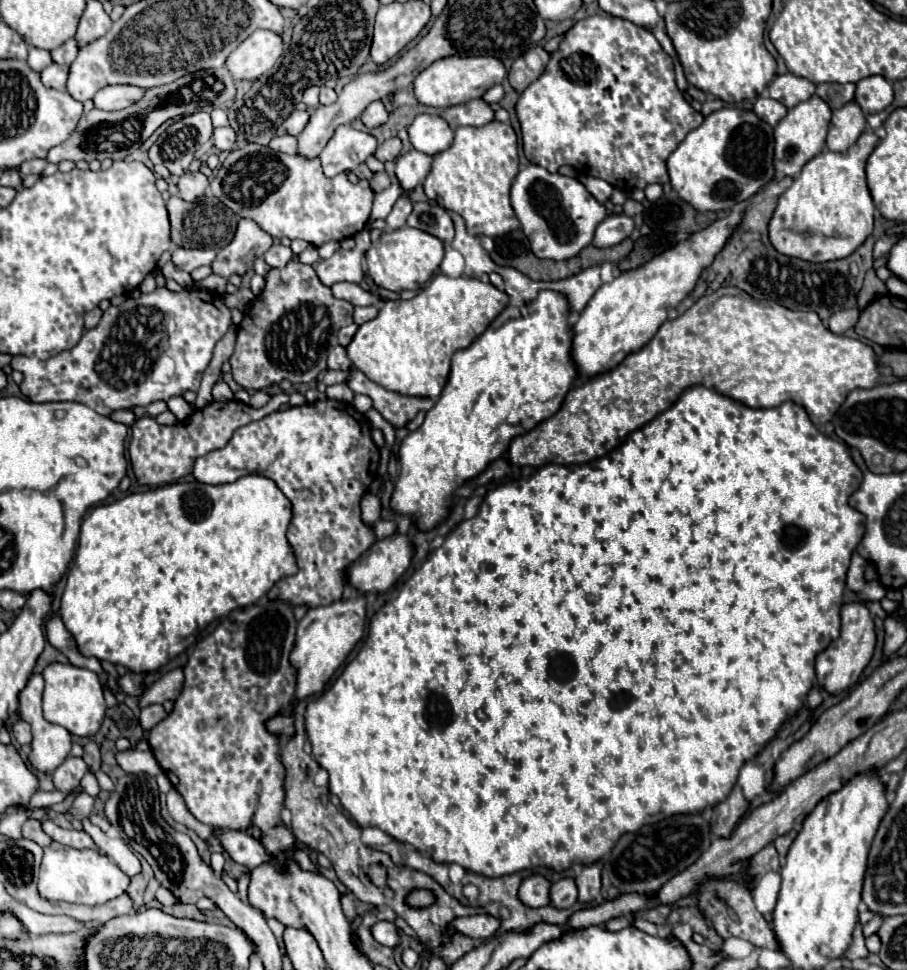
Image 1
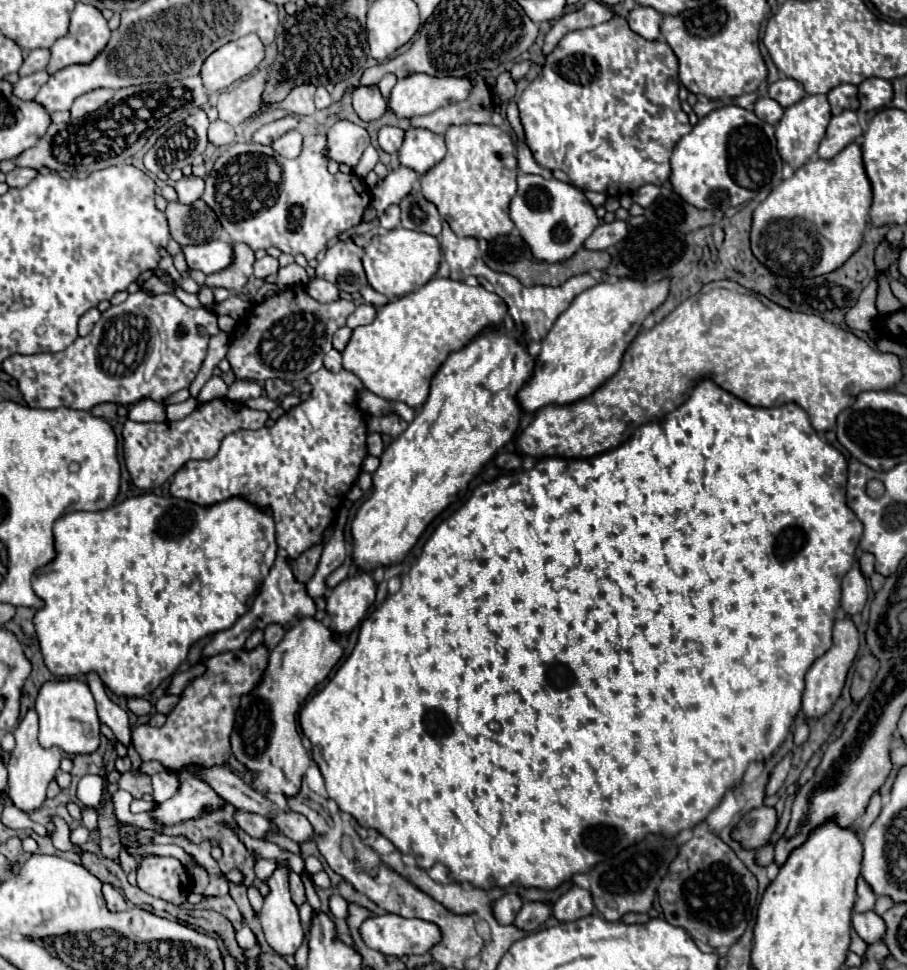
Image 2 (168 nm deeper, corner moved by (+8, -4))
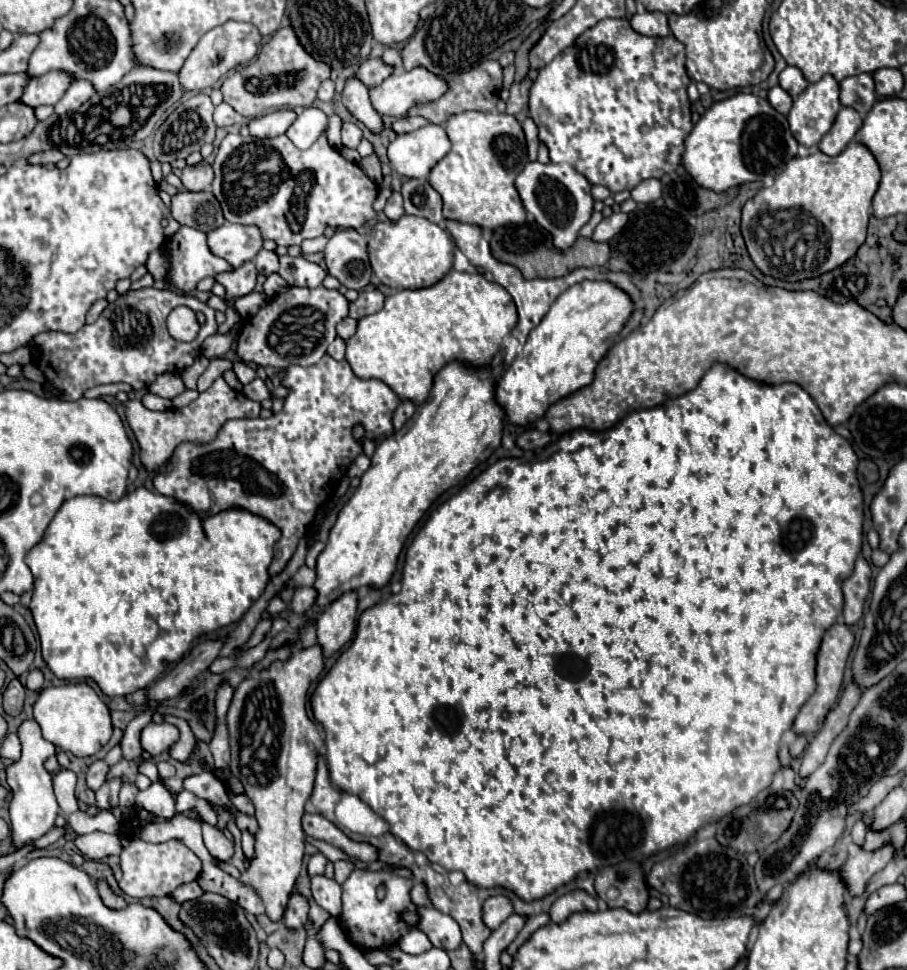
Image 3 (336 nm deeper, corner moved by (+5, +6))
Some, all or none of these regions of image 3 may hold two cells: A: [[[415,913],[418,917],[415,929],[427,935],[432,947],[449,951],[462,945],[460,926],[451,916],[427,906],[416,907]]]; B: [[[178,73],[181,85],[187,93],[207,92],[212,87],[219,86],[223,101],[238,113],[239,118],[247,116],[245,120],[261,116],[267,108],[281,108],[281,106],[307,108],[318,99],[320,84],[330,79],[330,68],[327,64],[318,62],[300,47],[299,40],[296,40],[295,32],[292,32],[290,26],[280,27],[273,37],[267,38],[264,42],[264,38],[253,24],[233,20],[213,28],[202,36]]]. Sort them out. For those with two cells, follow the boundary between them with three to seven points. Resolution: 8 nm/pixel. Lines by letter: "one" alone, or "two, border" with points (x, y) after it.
A: one
B: two, border (263, 41), (254, 58), (232, 70), (219, 85)

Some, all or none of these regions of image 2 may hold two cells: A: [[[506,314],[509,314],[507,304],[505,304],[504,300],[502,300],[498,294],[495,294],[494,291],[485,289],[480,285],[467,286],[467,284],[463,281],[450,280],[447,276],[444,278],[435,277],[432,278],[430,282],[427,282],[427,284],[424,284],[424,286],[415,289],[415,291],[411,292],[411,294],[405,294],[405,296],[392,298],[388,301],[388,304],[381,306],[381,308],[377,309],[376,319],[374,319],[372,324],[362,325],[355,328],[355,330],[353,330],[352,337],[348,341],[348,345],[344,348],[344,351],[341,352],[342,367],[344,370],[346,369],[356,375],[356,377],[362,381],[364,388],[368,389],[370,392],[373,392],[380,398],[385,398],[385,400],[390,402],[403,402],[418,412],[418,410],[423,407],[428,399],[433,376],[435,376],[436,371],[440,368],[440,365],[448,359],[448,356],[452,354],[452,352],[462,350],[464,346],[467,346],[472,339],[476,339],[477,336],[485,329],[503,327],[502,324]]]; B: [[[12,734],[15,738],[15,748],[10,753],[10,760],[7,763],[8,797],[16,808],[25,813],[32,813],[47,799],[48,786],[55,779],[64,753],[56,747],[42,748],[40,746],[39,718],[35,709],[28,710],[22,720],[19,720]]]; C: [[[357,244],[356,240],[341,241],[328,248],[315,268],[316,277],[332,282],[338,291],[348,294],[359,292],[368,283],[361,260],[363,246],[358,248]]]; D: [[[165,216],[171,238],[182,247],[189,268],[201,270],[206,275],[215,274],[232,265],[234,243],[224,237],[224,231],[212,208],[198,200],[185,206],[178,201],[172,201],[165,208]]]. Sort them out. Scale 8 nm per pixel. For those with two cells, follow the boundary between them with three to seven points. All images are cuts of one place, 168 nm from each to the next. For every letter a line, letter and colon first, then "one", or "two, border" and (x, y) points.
A: one
B: one
C: one
D: two, border (224, 237), (203, 243), (189, 244), (182, 248)

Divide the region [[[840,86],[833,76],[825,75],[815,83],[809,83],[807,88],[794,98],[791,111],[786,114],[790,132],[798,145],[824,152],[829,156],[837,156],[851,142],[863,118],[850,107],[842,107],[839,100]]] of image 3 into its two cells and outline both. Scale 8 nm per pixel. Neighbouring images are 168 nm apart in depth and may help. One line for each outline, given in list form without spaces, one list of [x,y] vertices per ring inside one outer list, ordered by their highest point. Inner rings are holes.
[[[825,75],[815,83],[809,83],[807,88],[794,98],[791,111],[786,114],[790,126],[790,132],[798,145],[813,150],[817,149],[823,136],[829,132],[835,117],[842,105],[839,100],[840,86],[833,76]]]
[[[841,107],[829,132],[823,136],[816,150],[829,156],[837,156],[854,139],[862,125],[863,118],[855,109]]]

